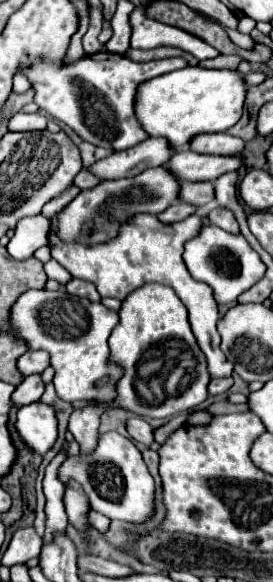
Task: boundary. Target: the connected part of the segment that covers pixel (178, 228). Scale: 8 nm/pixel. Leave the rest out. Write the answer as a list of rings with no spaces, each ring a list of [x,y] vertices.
[[[192,213],[184,221],[178,221],[172,225],[160,223],[154,215],[136,215],[136,219],[128,221],[120,229],[120,235],[112,243],[104,243],[100,247],[56,243],[52,247],[52,257],[58,259],[62,267],[70,271],[72,277],[94,283],[102,297],[114,297],[122,301],[132,291],[144,287],[146,283],[160,283],[160,285],[172,287],[188,309],[190,327],[196,335],[200,349],[208,359],[208,373],[212,377],[230,377],[232,363],[220,351],[220,335],[216,331],[218,305],[212,297],[212,289],[206,283],[194,281],[188,275],[188,269],[184,267],[184,261],[182,261],[184,243],[194,239],[200,233],[200,229],[202,229],[200,213]]]

